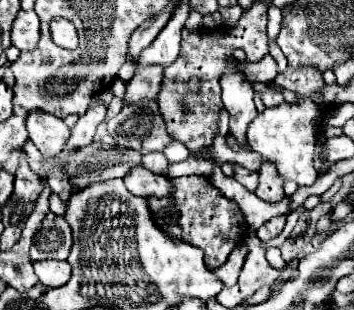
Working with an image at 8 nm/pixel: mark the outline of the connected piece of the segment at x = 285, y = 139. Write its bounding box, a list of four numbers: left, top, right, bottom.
[248,98,326,186]

